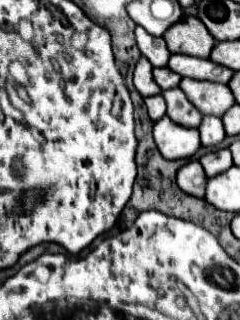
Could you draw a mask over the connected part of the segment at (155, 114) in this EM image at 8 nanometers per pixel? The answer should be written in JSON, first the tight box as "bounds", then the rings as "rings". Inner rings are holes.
{"bounds":[144,95,166,121],"rings":[[[154,95],[154,97],[146,97],[144,99],[146,107],[148,107],[148,115],[152,121],[158,121],[166,115],[166,101],[162,99],[162,95]]]}

